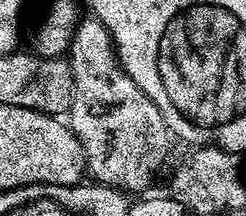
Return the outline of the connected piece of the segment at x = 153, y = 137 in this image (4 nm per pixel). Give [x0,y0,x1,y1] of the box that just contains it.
[68,17,170,193]

